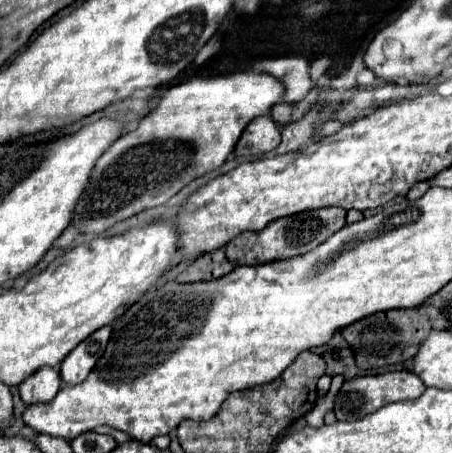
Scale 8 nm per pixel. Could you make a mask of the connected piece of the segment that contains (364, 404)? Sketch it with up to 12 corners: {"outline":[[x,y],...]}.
{"outline":[[411,371],[355,377],[335,399],[339,421],[357,421],[387,403],[417,399]]}

